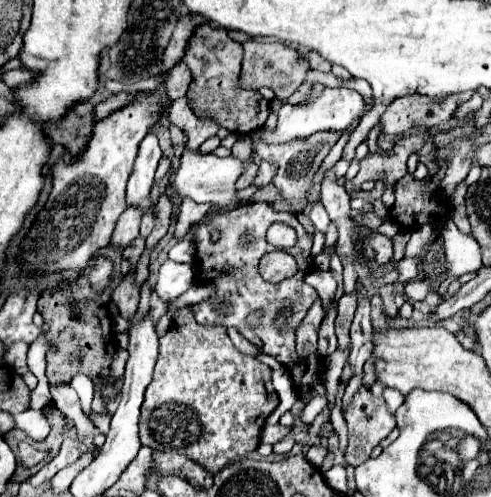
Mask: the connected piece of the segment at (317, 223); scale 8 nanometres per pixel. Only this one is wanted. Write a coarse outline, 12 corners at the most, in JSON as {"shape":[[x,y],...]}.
{"shape":[[314,202],[310,220],[326,234],[330,218],[320,202]]}

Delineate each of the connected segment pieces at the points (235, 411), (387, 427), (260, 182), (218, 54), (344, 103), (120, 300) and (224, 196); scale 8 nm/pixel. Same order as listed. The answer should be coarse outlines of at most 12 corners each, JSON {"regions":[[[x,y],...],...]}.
{"regions":[[[166,308],[140,442],[224,468],[258,448],[272,370]],[[364,386],[344,410],[344,462],[360,466],[396,426]],[[260,162],[254,186],[264,188],[274,180],[274,164]],[[200,24],[182,62],[192,110],[240,136],[270,102],[238,86],[242,44]],[[324,88],[306,106],[282,106],[262,140],[344,132],[372,108],[350,88]],[[134,272],[114,288],[122,318],[136,314],[138,292]],[[184,148],[168,190],[232,206],[244,164]]]}

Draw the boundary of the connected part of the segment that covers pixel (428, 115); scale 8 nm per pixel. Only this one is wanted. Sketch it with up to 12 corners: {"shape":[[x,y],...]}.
{"shape":[[472,92],[408,94],[382,114],[382,134],[450,122]]}

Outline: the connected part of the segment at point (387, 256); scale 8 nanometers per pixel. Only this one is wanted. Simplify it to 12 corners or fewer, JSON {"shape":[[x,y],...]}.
{"shape":[[370,232],[376,262],[386,264],[393,256],[391,239]]}

